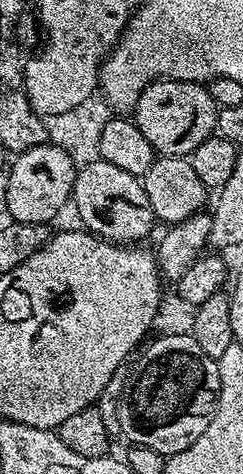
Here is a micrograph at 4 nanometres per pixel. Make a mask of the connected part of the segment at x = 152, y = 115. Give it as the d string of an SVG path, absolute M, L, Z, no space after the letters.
M153 81L150 85L146 86L146 90L138 97L138 102L132 107L132 120L134 124L140 127L141 133L144 135L144 139L148 139L148 143L152 143L155 154L159 157L184 157L189 158L192 151L196 151L196 147L200 147L200 143L204 143L204 139L215 136L218 128L218 104L212 99L209 88L205 84L197 81Z

